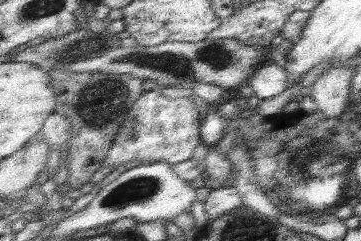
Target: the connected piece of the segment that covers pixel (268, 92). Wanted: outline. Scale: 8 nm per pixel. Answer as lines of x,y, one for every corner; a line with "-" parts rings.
264,60
248,83
259,98
268,101
291,87
289,76
286,67
279,66
274,60

